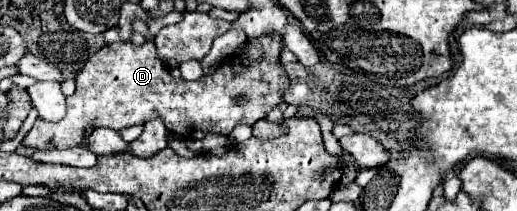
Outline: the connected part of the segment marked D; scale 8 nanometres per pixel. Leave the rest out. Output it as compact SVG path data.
M265 33L257 41L249 39L249 43L261 49L259 59L223 61L211 75L203 75L197 81L173 79L163 63L159 63L153 41L145 41L143 45L119 41L107 45L79 71L77 91L67 97L67 115L59 123L37 119L21 145L31 149L67 149L83 141L87 125L123 129L145 125L151 119L161 119L171 135L181 135L183 139L203 139L207 133L229 135L235 125L251 127L283 103L289 79L279 61L283 49L279 33Z

